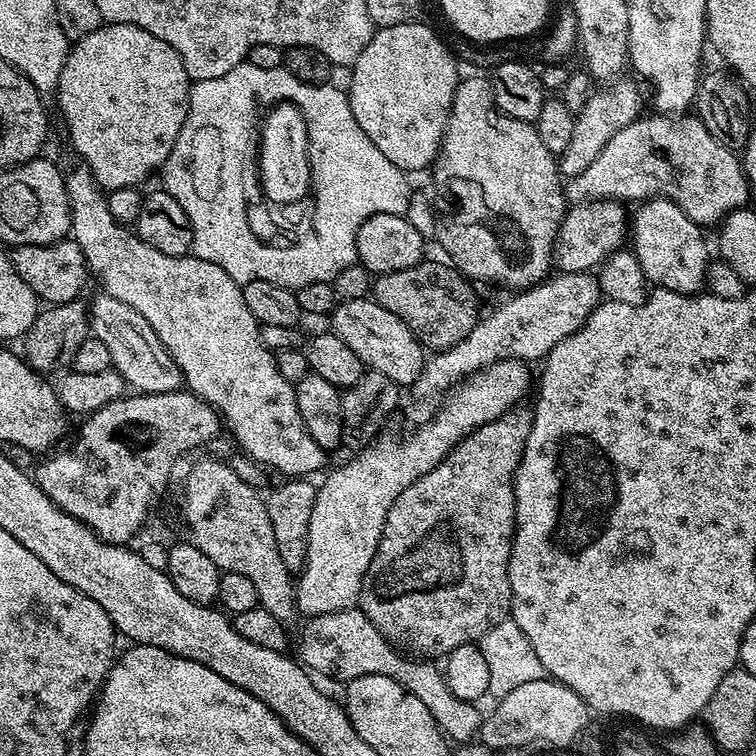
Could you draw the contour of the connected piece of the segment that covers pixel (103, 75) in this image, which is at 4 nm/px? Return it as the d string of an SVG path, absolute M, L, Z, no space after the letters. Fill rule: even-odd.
M105 23L94 30L94 34L86 34L86 38L69 47L54 99L72 135L76 152L84 159L81 160L83 167L92 171L101 189L134 188L143 185L143 180L155 168L156 171L163 169L170 150L174 150L178 130L182 130L182 122L186 122L192 85L174 46L133 24Z

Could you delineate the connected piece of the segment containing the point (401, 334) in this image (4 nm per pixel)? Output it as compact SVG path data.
M360 297L339 301L330 313L331 320L331 331L342 338L342 342L346 342L346 346L350 346L354 354L358 354L365 369L386 374L390 382L401 386L415 385L424 369L426 349L410 330L410 326L402 322L402 318L390 314L390 310L386 310L386 306L382 306L377 300Z

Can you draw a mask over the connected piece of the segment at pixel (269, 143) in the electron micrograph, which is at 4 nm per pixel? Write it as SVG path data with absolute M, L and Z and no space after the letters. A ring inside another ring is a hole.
M292 104L273 105L261 125L258 150L258 175L263 197L276 206L307 197L311 189L311 164L308 161L307 132L304 117Z

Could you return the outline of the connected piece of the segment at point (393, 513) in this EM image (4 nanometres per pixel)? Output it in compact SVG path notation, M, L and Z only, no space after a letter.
M517 406L512 411L502 414L494 422L486 426L476 428L469 436L464 436L445 460L438 462L430 474L422 474L418 482L406 486L402 494L390 506L390 510L384 519L382 538L378 542L378 550L374 554L374 562L370 562L370 570L366 570L366 578L362 578L362 590L358 607L360 611L378 626L378 630L393 645L405 644L416 652L421 652L421 657L436 658L432 656L447 657L448 653L463 644L471 644L479 641L499 620L509 619L512 610L512 591L510 590L510 578L508 577L508 563L512 553L512 535L516 532L516 486L514 477L520 465L520 456L524 452L524 443L532 429L532 412Z

